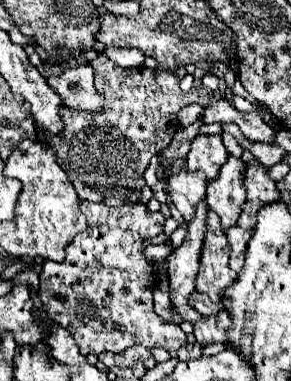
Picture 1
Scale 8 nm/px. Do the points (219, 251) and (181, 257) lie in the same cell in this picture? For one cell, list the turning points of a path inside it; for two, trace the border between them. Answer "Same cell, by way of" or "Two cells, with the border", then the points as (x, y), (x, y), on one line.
Two cells, with the border (196, 290), (195, 281), (199, 270), (200, 254), (203, 248), (208, 208)

